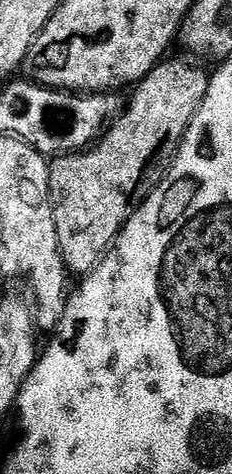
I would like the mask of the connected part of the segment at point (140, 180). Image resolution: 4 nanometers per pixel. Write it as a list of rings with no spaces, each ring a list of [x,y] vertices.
[[[163,60],[148,76],[133,87],[130,103],[109,123],[108,129],[89,148],[77,154],[63,154],[49,163],[52,216],[56,220],[58,251],[71,275],[85,276],[102,261],[106,251],[118,239],[118,233],[142,201],[162,182],[169,170],[182,137],[188,132],[211,80],[209,73],[197,70],[186,62]]]

